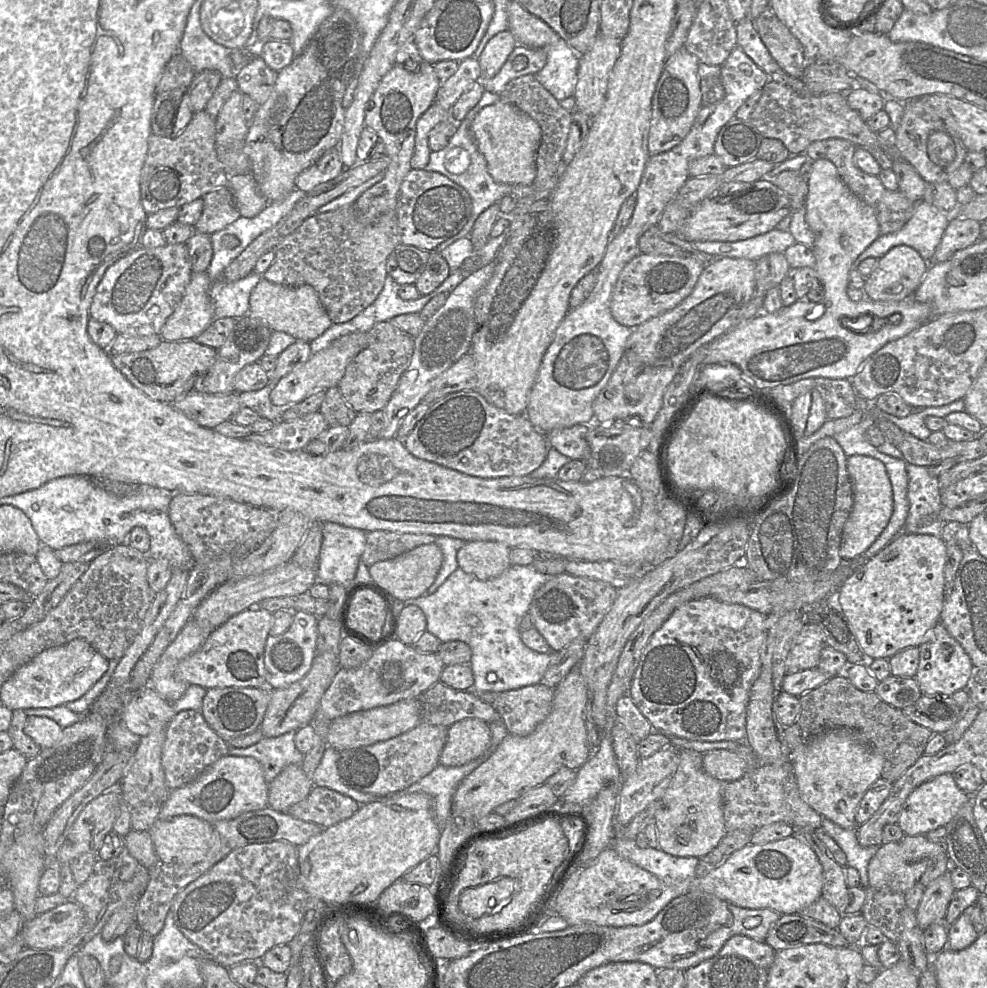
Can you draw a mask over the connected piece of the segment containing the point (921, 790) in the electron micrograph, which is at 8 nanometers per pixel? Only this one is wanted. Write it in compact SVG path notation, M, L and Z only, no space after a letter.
M952 774L939 775L918 786L907 797L900 811L897 825L905 836L926 835L934 829L945 827L970 798L970 795L957 786Z

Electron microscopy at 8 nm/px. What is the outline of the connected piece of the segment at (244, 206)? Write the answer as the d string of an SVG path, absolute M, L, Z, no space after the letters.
M250 173L229 176L227 187L242 217L255 217L269 204Z

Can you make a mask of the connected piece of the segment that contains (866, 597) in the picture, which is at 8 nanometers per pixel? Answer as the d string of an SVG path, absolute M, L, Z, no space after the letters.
M901 532L845 580L839 589L840 605L867 660L889 659L904 649L923 643L923 637L937 624L943 608L946 555L946 545L941 538Z

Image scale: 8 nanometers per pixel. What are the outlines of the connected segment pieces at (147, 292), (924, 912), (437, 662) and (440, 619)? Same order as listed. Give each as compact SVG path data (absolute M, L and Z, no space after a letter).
M185 243L139 247L106 269L96 287L89 317L110 324L117 334L160 335L162 326L181 301L191 273L191 260Z
M949 871L926 886L916 910L916 920L922 930L937 921L945 921L947 908L954 891Z
M397 638L375 647L368 661L356 669L340 668L322 696L318 711L329 720L401 700L419 698L440 681L444 664L438 653L421 653Z
M532 564L512 565L498 577L480 580L458 567L434 593L425 593L403 602L406 602L406 605L416 605L423 611L427 621L426 630L435 635L441 643L460 640L470 646L472 654L469 666L474 677L475 691L501 693L539 684L553 658L553 652L539 653L528 648L521 640L518 627L520 618L529 612L535 592L550 576L552 575L538 572Z

